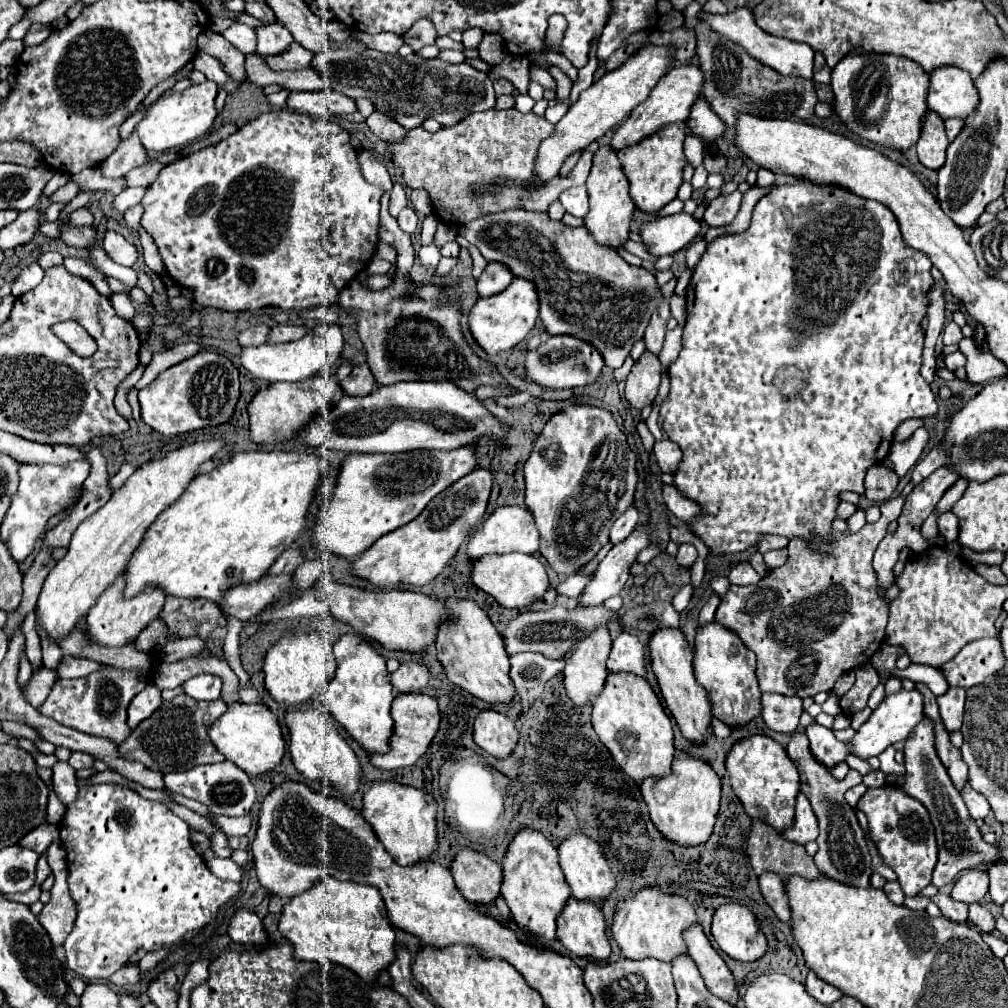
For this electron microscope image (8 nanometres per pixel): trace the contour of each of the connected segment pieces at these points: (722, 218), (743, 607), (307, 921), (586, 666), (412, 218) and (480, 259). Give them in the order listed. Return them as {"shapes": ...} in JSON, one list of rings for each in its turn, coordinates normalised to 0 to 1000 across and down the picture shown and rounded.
{"shapes":[[[[732,188],[726,192],[714,192],[712,196],[708,196],[698,210],[700,222],[706,226],[716,226],[716,224],[726,222],[726,218],[732,212],[734,198],[736,198],[736,190]]],[[[889,492],[875,498],[873,516],[859,520],[849,530],[829,528],[829,552],[810,552],[810,548],[802,548],[802,542],[796,536],[784,536],[782,556],[778,562],[764,565],[764,569],[748,581],[724,581],[724,585],[714,593],[708,615],[732,629],[738,641],[750,649],[750,671],[756,687],[794,692],[823,687],[833,669],[863,657],[865,649],[875,641],[881,617],[881,597],[889,593],[889,581],[879,587],[879,595],[871,591],[865,552],[871,538],[879,532],[879,522],[893,512],[897,496],[897,492]]],[[[323,869],[312,881],[282,897],[276,923],[292,938],[294,952],[337,956],[355,966],[365,978],[393,950],[393,927],[381,909],[375,881],[337,875],[329,869]]],[[[591,623],[587,631],[579,633],[567,647],[563,647],[560,663],[562,688],[571,700],[581,700],[597,687],[603,665],[601,655],[605,649],[607,633],[603,623]]],[[[403,204],[397,212],[395,212],[395,222],[403,232],[413,232],[413,222],[415,222],[415,214],[413,208],[409,204]]],[[[454,234],[454,238],[452,238],[454,242],[456,242],[457,245],[463,246],[467,252],[468,258],[469,258],[469,270],[468,273],[471,277],[474,277],[476,275],[476,272],[478,272],[480,266],[483,263],[483,259],[480,257],[480,255],[477,253],[474,246],[465,240],[462,240],[458,234]]]]}

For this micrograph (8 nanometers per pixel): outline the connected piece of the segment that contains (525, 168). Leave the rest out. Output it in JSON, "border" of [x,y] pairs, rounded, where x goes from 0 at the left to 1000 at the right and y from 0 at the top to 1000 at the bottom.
{"border":[[[512,107],[506,109],[482,109],[470,111],[454,123],[427,133],[421,127],[405,131],[405,143],[387,143],[387,159],[399,167],[399,177],[405,187],[419,187],[427,192],[431,210],[437,218],[456,224],[472,214],[496,210],[496,208],[530,208],[542,210],[544,202],[554,198],[556,190],[565,185],[581,183],[587,151],[579,149],[571,165],[562,177],[552,175],[540,187],[528,187],[528,159],[532,157],[532,143],[540,135],[548,133],[548,123],[530,113],[518,113]]]}

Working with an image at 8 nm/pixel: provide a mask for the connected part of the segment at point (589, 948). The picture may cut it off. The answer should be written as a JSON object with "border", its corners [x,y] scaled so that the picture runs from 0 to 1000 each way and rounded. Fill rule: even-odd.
{"border":[[[563,893],[554,911],[552,931],[571,950],[581,950],[585,954],[599,954],[607,944],[597,903],[587,901],[587,897],[575,897],[575,893]]]}

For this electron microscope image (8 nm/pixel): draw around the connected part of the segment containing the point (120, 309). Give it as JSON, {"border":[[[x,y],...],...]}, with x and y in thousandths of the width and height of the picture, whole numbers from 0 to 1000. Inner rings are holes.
{"border":[[[111,292],[109,294],[109,300],[111,300],[111,304],[113,304],[113,308],[115,308],[117,313],[121,313],[125,317],[131,317],[133,315],[135,310],[133,310],[131,298],[125,292]]]}

